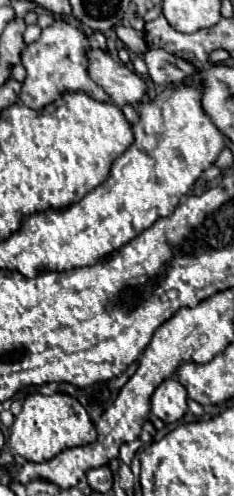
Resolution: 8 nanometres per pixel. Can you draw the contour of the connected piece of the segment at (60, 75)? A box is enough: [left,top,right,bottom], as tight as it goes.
[20,19,108,109]

